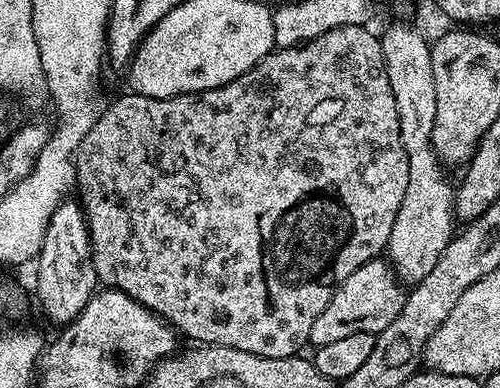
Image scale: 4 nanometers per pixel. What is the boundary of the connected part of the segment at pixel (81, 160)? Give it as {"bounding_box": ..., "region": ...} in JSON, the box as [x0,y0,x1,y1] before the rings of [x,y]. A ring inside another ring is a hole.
{"bounding_box":[75,25,409,359],"region":[[[345,25],[341,29],[329,29],[329,33],[321,33],[321,37],[311,39],[307,43],[301,43],[298,47],[280,47],[269,52],[253,69],[241,73],[233,81],[221,85],[217,89],[199,91],[195,95],[174,95],[168,99],[154,99],[134,93],[126,93],[120,99],[115,99],[107,108],[98,112],[93,129],[85,133],[85,141],[75,151],[75,182],[77,184],[78,202],[83,208],[87,220],[89,237],[91,238],[91,260],[95,266],[95,272],[100,284],[104,288],[124,291],[133,301],[137,301],[146,309],[158,315],[164,323],[170,325],[180,336],[188,335],[195,339],[199,345],[214,345],[216,347],[232,347],[241,349],[245,353],[253,353],[257,357],[269,357],[270,359],[284,359],[290,355],[299,355],[302,347],[308,346],[313,329],[313,321],[321,314],[321,309],[329,305],[335,288],[349,273],[357,273],[361,265],[365,265],[370,259],[380,258],[387,250],[389,233],[393,233],[393,221],[397,221],[397,209],[401,209],[401,201],[405,197],[405,189],[409,186],[409,157],[405,153],[405,145],[401,145],[401,125],[397,117],[397,101],[393,101],[393,88],[389,86],[389,73],[385,73],[385,57],[383,45],[378,34],[375,35],[366,26],[354,27]]]}

